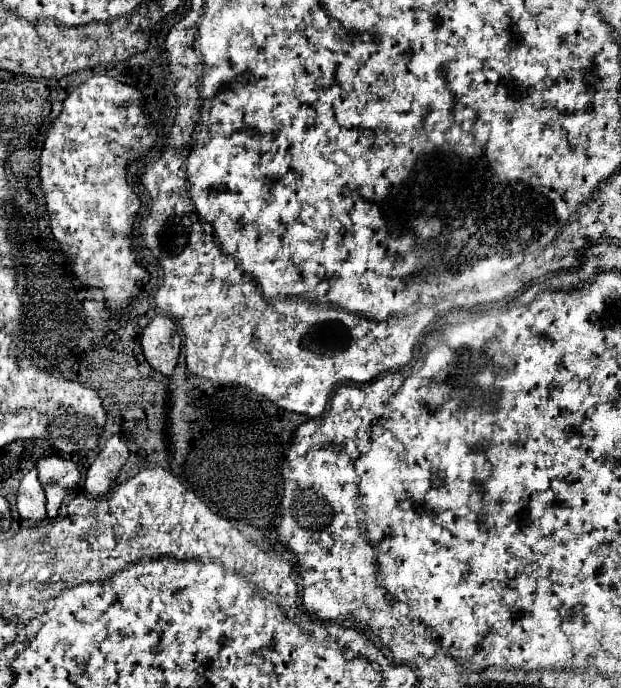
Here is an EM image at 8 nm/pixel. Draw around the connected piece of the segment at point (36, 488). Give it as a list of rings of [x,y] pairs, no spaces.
[[[35,468],[29,470],[21,480],[21,486],[17,490],[17,510],[19,510],[21,518],[33,520],[33,522],[41,522],[47,518],[45,492],[37,480]]]

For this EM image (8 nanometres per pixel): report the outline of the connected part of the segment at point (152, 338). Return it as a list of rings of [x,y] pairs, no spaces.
[[[155,316],[141,334],[141,346],[147,362],[161,372],[171,376],[177,366],[181,352],[181,336],[177,334],[175,322],[169,316]]]

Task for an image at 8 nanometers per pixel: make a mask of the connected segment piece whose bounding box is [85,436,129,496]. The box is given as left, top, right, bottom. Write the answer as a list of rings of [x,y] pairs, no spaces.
[[[119,436],[109,438],[103,450],[99,452],[97,460],[87,470],[85,490],[93,496],[105,496],[111,490],[121,466],[125,464],[127,454],[129,450]]]

